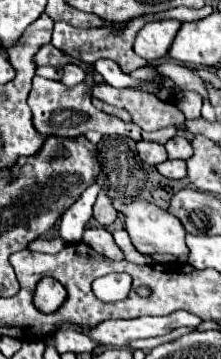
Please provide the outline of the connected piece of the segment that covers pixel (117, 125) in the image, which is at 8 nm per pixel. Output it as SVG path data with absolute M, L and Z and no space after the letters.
M35 76L33 78L33 88L29 92L29 106L31 106L31 112L33 112L33 126L43 136L71 138L71 136L77 136L77 134L85 134L87 130L95 130L95 132L107 134L107 136L127 136L131 140L153 140L153 142L165 144L177 132L177 128L163 128L163 130L157 130L157 132L143 132L133 122L125 124L119 118L97 110L91 104L91 90L87 90L85 84L79 84L79 86L69 90L61 82L45 80L45 78Z

